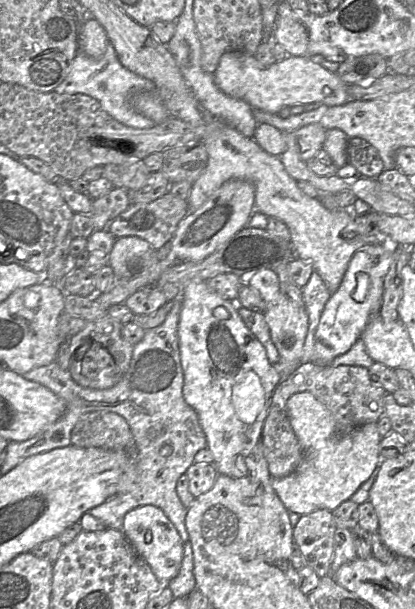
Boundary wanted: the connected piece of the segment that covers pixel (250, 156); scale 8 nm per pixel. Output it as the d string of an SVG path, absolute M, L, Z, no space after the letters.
M231 125L209 134L201 141L207 150L208 161L205 170L193 183L190 195L186 200L190 211L198 209L223 183L231 179L251 182L255 187L255 209L268 217L282 220L289 228L291 243L300 259L311 263L316 272L324 280L330 294L339 288L353 255L362 247L371 244L381 244L390 240L385 234L356 235L353 239L343 238L343 229L352 223L356 216L351 210L329 210L319 198L307 196L298 187L298 182L286 171L279 157L264 151L253 138L245 137Z

